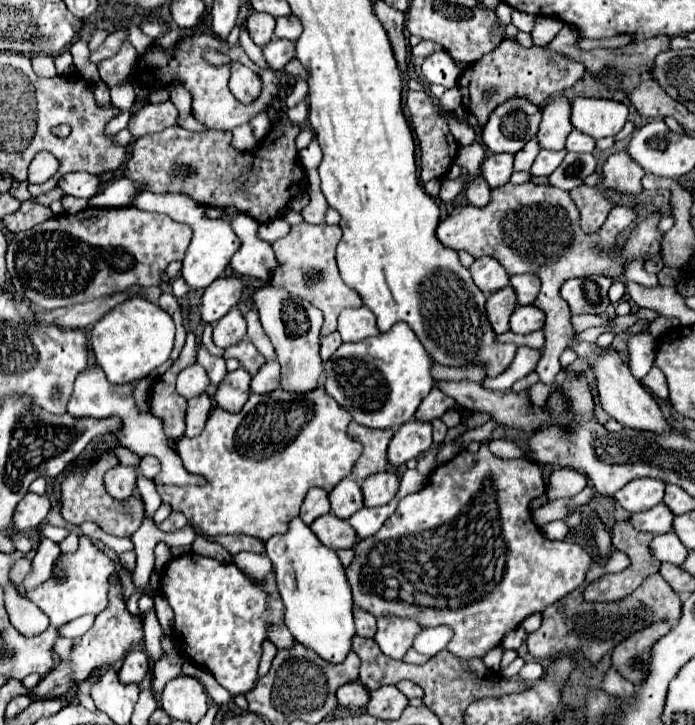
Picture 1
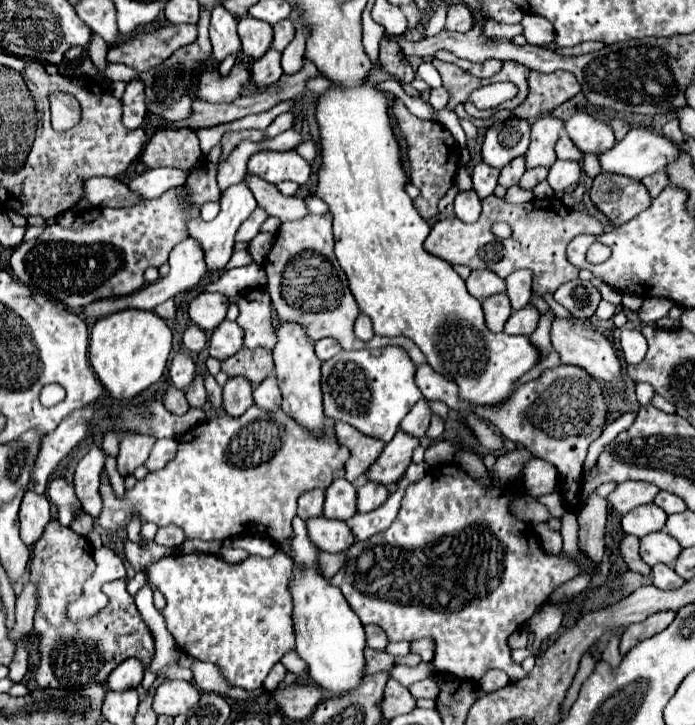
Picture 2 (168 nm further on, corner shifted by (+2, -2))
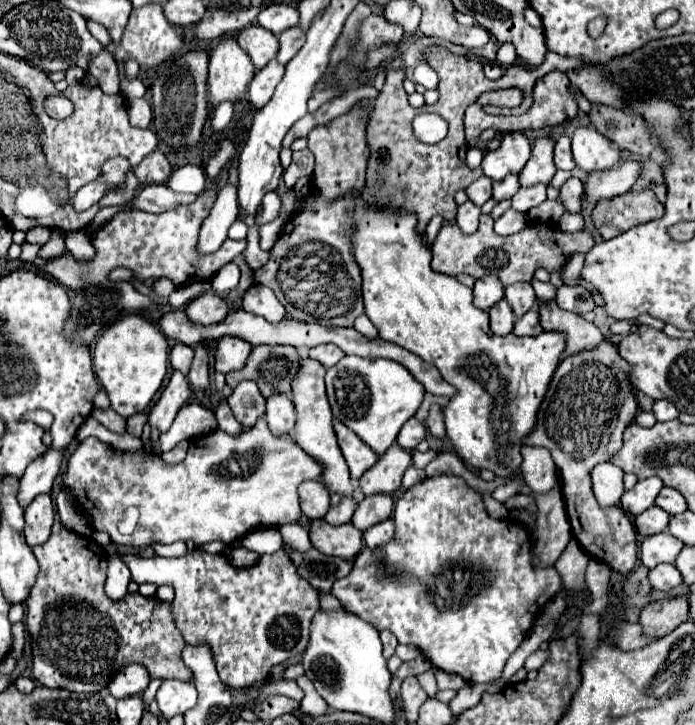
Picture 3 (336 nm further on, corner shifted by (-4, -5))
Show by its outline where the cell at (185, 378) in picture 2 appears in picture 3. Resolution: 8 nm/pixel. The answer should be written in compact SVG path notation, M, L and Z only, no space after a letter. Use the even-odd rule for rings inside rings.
M181 343L173 345L171 353L169 353L169 361L175 369L189 373L189 367L191 367L191 361L193 361L193 347L181 345Z

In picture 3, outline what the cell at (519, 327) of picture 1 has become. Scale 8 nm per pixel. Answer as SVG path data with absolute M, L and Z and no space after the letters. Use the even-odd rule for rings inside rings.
M533 307L531 311L527 311L513 327L515 335L539 335L543 333L543 327L539 325L539 315L537 315L537 307Z

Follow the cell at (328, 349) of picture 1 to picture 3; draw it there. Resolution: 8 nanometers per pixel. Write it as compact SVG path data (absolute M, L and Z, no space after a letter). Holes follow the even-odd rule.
M327 343L327 345L317 345L313 349L309 349L309 357L319 361L323 367L333 367L335 363L339 363L339 359L343 357L345 353L339 349L339 347L333 347L333 343Z

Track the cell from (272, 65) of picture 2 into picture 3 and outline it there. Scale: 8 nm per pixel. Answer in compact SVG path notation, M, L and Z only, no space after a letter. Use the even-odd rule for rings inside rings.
M275 59L265 69L257 71L253 83L249 85L249 101L255 109L261 109L269 103L275 87L281 83L283 73L285 73L285 67L281 63L277 63Z

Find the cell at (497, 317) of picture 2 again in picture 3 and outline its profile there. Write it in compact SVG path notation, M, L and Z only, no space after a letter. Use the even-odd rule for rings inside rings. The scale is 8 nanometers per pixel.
M501 299L499 303L495 303L489 309L489 319L491 319L491 331L495 335L509 335L513 329L513 309L509 307L509 303L505 299Z

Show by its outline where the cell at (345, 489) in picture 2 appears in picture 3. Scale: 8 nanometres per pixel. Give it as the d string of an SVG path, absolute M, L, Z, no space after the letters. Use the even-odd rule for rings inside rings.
M331 495L331 507L325 515L325 521L329 525L345 525L351 521L355 507L357 507L355 499L349 499L343 495Z

